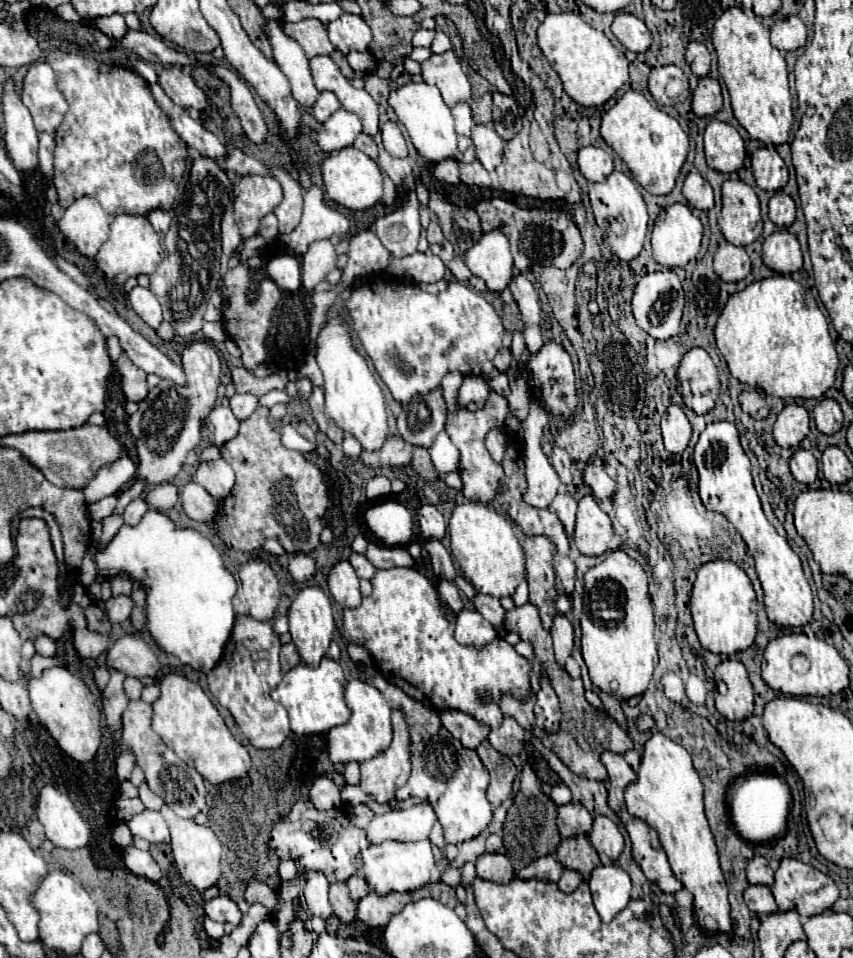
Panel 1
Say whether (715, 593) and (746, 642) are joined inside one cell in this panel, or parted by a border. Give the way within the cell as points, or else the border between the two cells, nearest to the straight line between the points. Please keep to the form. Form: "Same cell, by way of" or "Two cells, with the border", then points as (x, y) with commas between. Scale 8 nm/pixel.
Same cell, by way of (726, 621)

